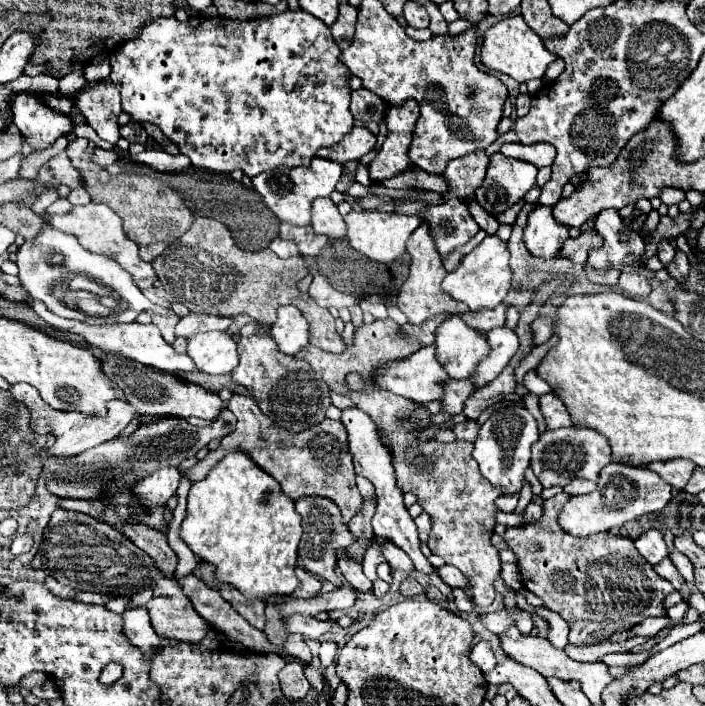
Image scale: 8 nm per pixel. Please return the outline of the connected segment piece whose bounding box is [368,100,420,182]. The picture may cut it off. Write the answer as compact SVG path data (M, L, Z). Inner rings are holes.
M406 100L402 106L390 106L386 112L388 134L386 140L376 154L376 158L368 164L370 180L380 182L392 178L410 166L408 146L412 142L412 130L416 118L420 116L416 100Z

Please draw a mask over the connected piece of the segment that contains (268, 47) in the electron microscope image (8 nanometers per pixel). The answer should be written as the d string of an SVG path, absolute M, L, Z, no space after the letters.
M286 10L282 14L276 14L270 18L256 18L256 20L230 20L230 18L220 18L220 16L206 18L198 14L198 16L190 16L186 22L178 22L172 16L172 18L158 18L146 24L142 34L136 40L122 44L110 56L110 66L112 66L110 80L112 84L120 86L122 112L126 112L132 122L156 124L164 132L164 136L168 136L168 140L178 144L180 154L188 156L192 166L214 170L214 172L232 172L238 168L246 176L254 178L256 174L264 170L274 170L276 166L288 166L288 168L308 166L318 148L338 144L342 136L346 136L348 130L352 130L354 118L348 112L348 100L352 92L348 86L348 80L352 74L348 68L344 68L338 56L340 56L340 48L332 40L330 28L322 20L316 20L314 16L308 16L308 12L302 12L302 10L298 12Z

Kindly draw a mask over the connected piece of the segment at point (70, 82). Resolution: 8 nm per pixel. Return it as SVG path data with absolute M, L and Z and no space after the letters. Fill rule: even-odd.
M72 72L64 78L60 78L60 94L62 96L76 96L84 86L86 86L86 80L78 72Z

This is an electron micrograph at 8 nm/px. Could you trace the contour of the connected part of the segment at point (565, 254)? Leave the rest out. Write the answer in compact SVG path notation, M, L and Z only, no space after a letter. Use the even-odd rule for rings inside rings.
M594 230L590 232L582 232L578 238L570 238L562 252L558 252L558 258L568 258L572 262L580 262L580 264L586 264L588 260L588 252L592 248L598 248L600 244L604 244L602 236L598 236Z

